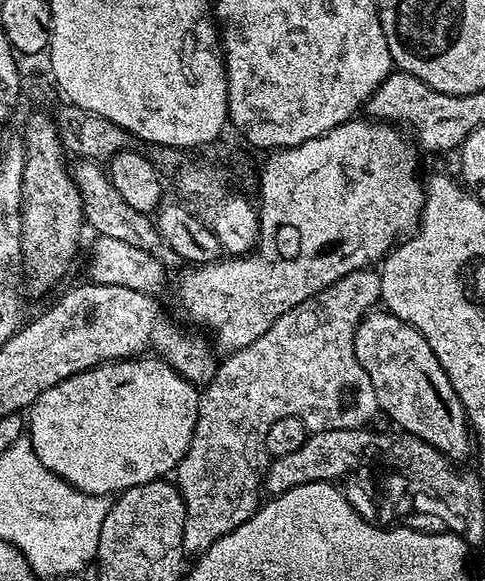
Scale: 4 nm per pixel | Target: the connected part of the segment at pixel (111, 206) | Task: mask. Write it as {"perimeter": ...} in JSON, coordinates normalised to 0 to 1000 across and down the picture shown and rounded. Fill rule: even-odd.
{"perimeter":[[[165,275],[159,284],[159,289],[155,284],[146,291],[148,308],[157,312],[165,329],[179,391],[190,391],[192,401],[200,408],[239,410],[260,417],[262,422],[285,423],[303,437],[315,439],[346,465],[355,465],[361,454],[373,453],[371,441],[359,437],[359,430],[351,430],[351,423],[342,423],[342,410],[334,410],[334,403],[326,403],[315,373],[307,367],[276,361],[276,355],[262,351],[260,341],[252,341],[252,334],[243,334],[243,327],[235,327],[231,305],[204,281]]]}

